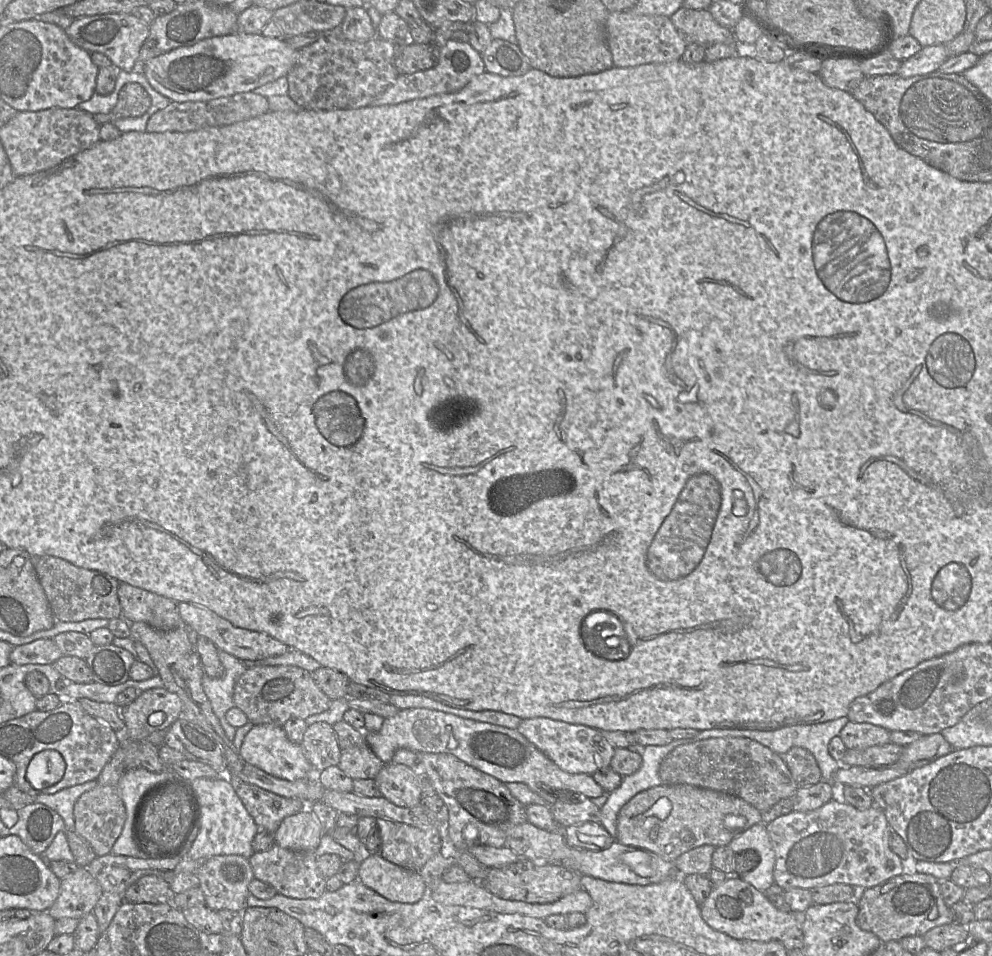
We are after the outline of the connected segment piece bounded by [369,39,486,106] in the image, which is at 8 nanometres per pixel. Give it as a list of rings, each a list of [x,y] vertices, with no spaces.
[[[451,39],[436,43],[436,45],[439,46],[438,61],[434,67],[411,74],[400,74],[396,81],[369,106],[393,105],[419,98],[454,93],[464,88],[472,78],[486,71],[482,54],[475,50],[470,42]]]

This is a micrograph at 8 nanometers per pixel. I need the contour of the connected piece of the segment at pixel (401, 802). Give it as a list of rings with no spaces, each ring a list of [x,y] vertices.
[[[392,762],[383,765],[374,778],[381,796],[399,807],[420,804],[421,773],[417,768]]]

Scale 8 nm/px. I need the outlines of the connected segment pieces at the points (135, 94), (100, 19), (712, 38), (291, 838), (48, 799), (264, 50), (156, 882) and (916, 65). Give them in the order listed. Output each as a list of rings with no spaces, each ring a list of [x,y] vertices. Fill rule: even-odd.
[[[137,82],[125,84],[119,93],[118,102],[109,113],[92,114],[101,125],[125,117],[138,117],[148,111],[152,98],[146,89]]]
[[[109,13],[76,18],[65,31],[77,46],[89,53],[102,53],[112,61],[114,66],[129,72],[138,68],[138,57],[142,45],[149,36],[150,25],[133,13]]]
[[[682,6],[671,16],[671,20],[687,44],[697,43],[706,47],[737,41],[733,30],[720,25],[708,9],[693,10]]]
[[[310,808],[286,817],[276,830],[280,847],[296,850],[316,850],[325,831]]]
[[[96,780],[62,789],[54,794],[40,794],[34,803],[41,803],[58,813],[64,822],[65,829],[75,830],[73,808],[78,798],[97,785]]]
[[[234,32],[203,39],[148,60],[143,73],[152,87],[176,102],[207,102],[254,91],[287,76],[297,59],[297,50],[286,39]]]
[[[146,875],[126,890],[125,900],[132,903],[173,903],[175,896],[167,880]]]
[[[944,44],[923,47],[912,57],[903,60],[897,75],[909,78],[938,71],[939,67],[949,58]]]

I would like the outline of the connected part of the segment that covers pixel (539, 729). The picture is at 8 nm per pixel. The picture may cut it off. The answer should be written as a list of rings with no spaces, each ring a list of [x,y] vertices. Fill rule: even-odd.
[[[548,717],[522,719],[517,731],[551,759],[560,769],[572,773],[594,772],[610,766],[615,747],[596,728],[572,724]]]

